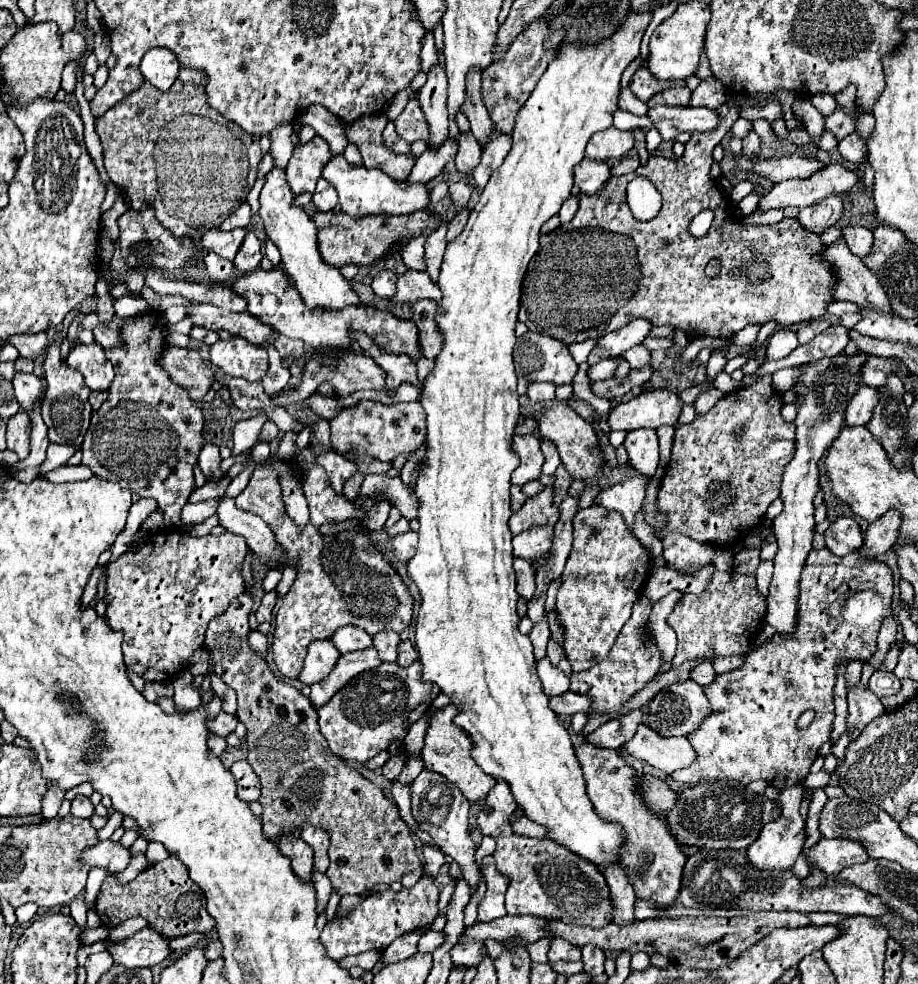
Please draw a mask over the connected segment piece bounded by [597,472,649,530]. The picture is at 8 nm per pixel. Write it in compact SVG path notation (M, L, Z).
M635 474L633 478L615 484L607 490L603 490L597 496L597 504L605 506L609 510L619 510L625 524L629 524L629 530L633 530L635 526L635 516L643 506L645 500L645 488L647 488L647 476L645 474Z

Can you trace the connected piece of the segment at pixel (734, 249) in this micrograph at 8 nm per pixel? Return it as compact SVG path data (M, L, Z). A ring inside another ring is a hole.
M729 96L727 102L717 108L717 112L721 112L723 118L721 128L711 134L691 134L681 158L671 160L663 156L649 156L649 162L639 166L635 174L611 176L599 194L579 196L591 200L579 200L575 218L541 240L537 254L537 280L523 280L519 322L523 322L531 332L547 334L565 344L597 340L605 332L617 330L637 318L645 318L655 326L681 328L689 338L709 336L729 340L747 324L765 324L769 320L777 320L783 326L791 326L825 314L825 306L833 300L833 294L829 292L829 266L817 260L817 252L823 248L821 238L815 232L807 232L797 218L783 218L771 226L743 224L735 206L731 206L731 198L725 196L715 178L711 178L709 170L713 162L713 148L739 118L737 98ZM635 176L649 178L663 196L659 214L649 222L639 222L633 218L625 200L625 188ZM705 208L715 212L713 226L703 238L693 238L687 226L691 218ZM665 242L669 242L667 248L663 248ZM709 258L721 260L721 272L715 278L705 276ZM731 268L743 268L743 276L729 276Z

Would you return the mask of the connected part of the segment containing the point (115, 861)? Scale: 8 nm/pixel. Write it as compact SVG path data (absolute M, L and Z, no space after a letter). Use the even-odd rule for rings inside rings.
M103 840L99 844L95 844L93 848L85 848L79 854L79 862L89 864L91 868L105 868L107 872L123 872L129 864L129 850L123 848L119 842L111 842L111 840Z

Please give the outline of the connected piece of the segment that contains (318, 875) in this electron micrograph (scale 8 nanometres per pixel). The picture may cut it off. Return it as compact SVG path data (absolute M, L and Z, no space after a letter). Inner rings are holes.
M313 869L312 874L312 881L314 882L317 896L317 912L320 914L326 908L330 899L332 885L325 873Z

